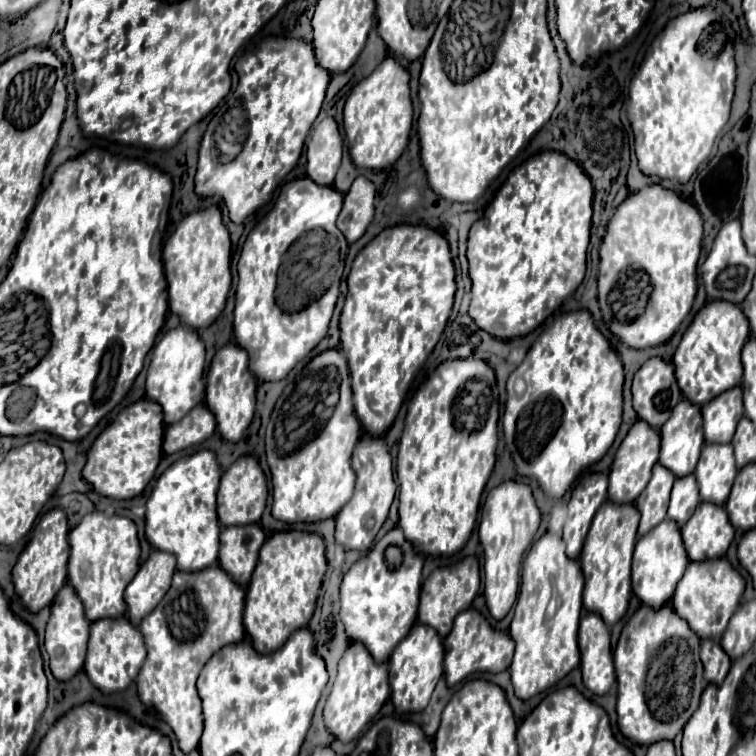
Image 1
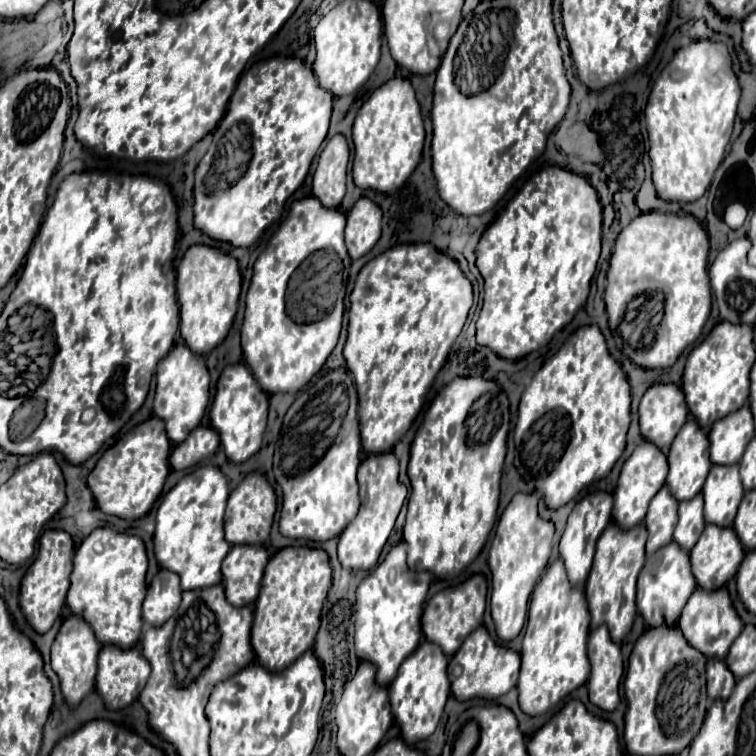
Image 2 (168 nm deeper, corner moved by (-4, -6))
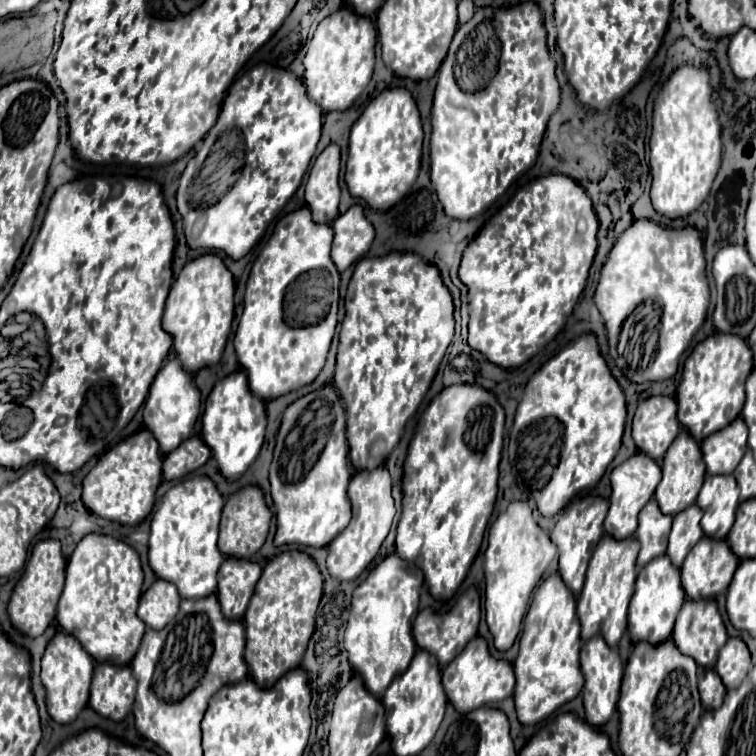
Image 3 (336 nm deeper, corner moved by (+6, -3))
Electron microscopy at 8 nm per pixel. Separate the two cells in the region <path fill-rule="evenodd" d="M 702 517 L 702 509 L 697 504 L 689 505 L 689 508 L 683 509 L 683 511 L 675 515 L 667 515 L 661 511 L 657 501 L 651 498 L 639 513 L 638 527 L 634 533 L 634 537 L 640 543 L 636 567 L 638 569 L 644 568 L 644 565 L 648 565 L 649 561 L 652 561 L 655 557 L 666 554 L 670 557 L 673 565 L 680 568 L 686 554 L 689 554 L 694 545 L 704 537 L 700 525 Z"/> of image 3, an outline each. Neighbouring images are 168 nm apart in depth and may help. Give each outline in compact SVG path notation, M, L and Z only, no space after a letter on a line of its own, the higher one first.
M654 498L641 509L638 527L634 533L640 543L636 559L638 569L644 568L644 565L648 565L655 557L666 554L672 521L672 515L663 513Z
M697 504L689 505L680 513L672 515L672 527L669 532L666 555L676 567L682 566L686 554L704 537L700 525L703 512Z

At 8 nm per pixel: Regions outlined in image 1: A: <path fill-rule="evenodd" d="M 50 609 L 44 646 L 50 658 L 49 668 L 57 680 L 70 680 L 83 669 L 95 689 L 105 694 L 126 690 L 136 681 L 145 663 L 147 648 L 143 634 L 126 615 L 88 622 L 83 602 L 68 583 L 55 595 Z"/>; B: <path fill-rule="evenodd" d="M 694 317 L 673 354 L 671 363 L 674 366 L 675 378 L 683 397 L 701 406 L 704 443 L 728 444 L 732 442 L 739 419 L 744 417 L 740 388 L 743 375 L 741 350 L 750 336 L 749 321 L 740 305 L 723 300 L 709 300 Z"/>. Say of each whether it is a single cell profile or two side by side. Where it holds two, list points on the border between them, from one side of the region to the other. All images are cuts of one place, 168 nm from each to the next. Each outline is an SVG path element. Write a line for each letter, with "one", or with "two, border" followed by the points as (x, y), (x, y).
A: two, border (90, 622), (87, 645), (82, 668)
B: two, border (739, 385), (725, 389), (701, 406)

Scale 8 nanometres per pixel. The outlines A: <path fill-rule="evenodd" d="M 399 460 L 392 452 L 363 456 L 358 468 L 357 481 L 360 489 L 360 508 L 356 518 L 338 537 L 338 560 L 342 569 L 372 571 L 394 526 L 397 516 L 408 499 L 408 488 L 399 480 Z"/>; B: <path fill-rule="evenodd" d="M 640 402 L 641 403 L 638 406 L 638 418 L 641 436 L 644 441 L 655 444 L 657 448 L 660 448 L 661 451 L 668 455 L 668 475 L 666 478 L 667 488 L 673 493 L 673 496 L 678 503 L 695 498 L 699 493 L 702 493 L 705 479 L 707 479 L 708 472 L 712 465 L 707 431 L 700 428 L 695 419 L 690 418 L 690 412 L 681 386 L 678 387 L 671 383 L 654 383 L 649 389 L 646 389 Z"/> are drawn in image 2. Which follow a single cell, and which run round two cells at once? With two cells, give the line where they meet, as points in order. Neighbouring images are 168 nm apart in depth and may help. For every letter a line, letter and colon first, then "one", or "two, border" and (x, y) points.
A: one
B: two, border (689, 416), (672, 439), (667, 453)

